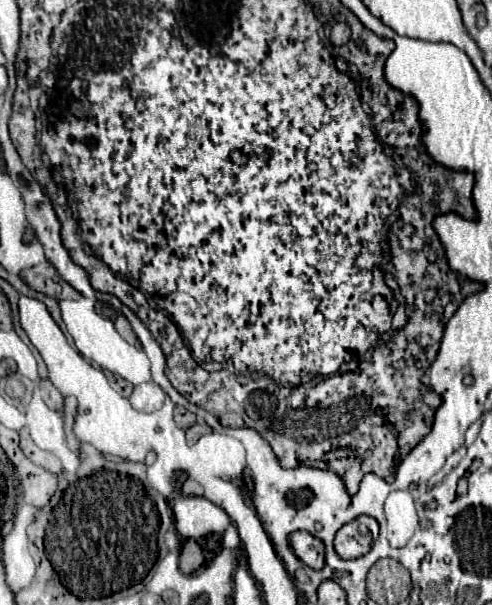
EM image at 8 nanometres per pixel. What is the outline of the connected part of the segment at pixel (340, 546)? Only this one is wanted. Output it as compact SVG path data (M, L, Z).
M359 516L339 528L335 536L335 552L345 558L361 558L371 550L373 540L379 536L379 524L371 516Z

